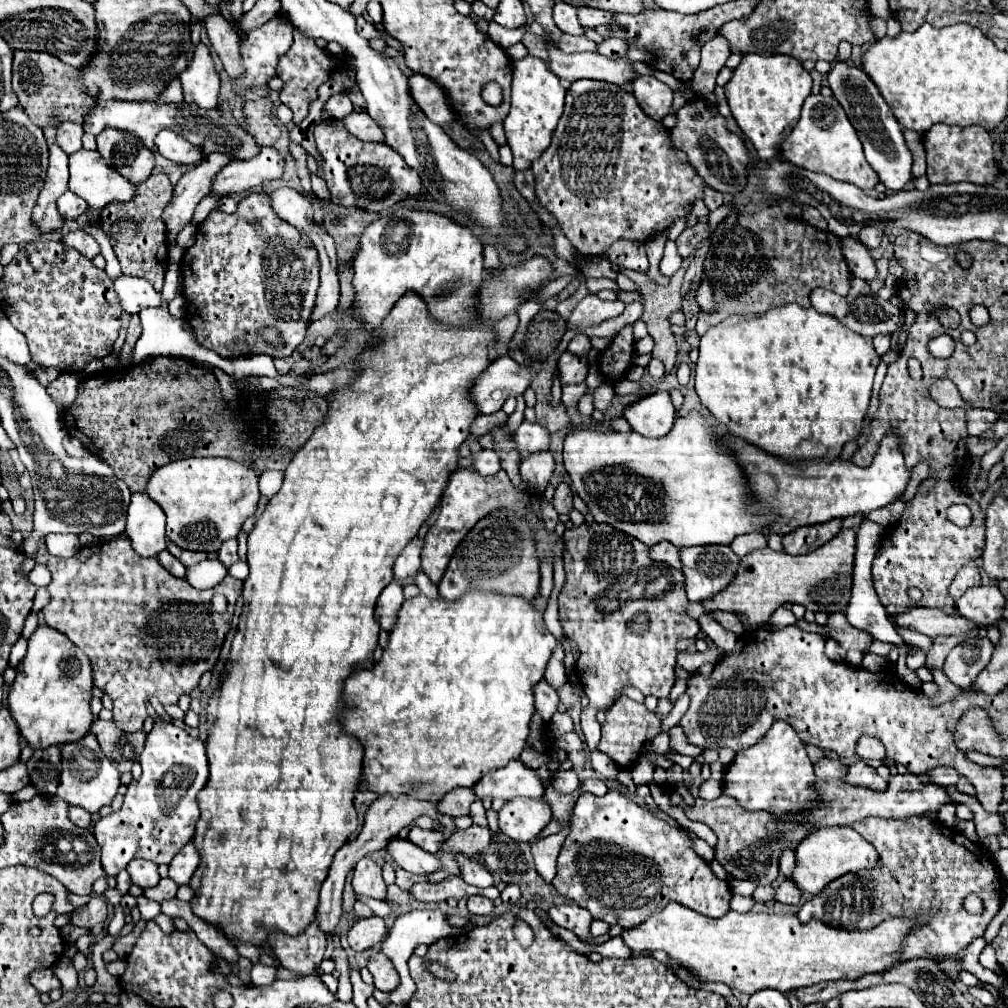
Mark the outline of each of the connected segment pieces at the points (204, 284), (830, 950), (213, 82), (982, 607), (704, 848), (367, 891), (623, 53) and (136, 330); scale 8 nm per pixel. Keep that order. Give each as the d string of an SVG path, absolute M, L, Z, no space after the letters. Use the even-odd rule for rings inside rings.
M249 193L239 201L235 213L227 215L221 209L213 209L207 219L199 223L195 243L185 251L181 261L181 279L181 295L187 301L185 319L199 345L227 359L263 353L271 355L273 347L263 343L259 331L265 325L275 325L285 339L285 347L277 349L277 357L289 357L303 343L311 321L319 287L319 257L315 249L301 247L299 231L271 211L267 193Z
M667 903L659 913L651 915L643 925L635 929L625 929L621 933L625 945L633 953L641 951L665 951L671 959L679 961L685 969L693 971L701 981L721 981L731 989L741 993L755 993L759 989L777 989L791 991L807 985L815 985L821 981L835 979L859 979L865 973L879 973L899 963L899 947L907 931L911 929L911 921L907 919L887 919L869 931L845 931L833 929L825 923L813 919L811 923L799 923L795 915L775 915L775 913L737 913L729 911L719 919L703 917L693 909L687 909L679 903Z
M203 43L195 47L193 61L179 75L183 97L187 103L197 103L201 109L215 109L219 95L219 75L211 61L209 49Z
M997 585L971 587L957 601L957 609L963 617L981 625L995 625L1003 617L1005 597Z
M689 831L689 837L691 837L691 841L693 841L695 853L697 853L701 859L707 859L707 863L711 863L711 861L713 861L713 849L711 849L701 837L697 837L697 835L691 833L691 831Z
M363 857L355 869L353 869L353 889L357 895L367 895L373 899L385 899L387 897L387 885L381 877L381 867L369 859Z
M619 37L605 39L603 43L597 45L597 51L605 57L627 57L627 49L629 49L629 41Z
M131 315L131 323L129 323L129 329L127 329L127 339L125 339L125 345L131 343L131 347L135 345L135 341L139 339L141 335L141 325L139 325L139 317L137 315Z

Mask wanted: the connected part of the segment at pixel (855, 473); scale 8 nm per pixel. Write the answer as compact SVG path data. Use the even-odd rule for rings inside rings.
M890 429L869 467L857 467L851 461L841 457L833 461L811 459L811 461L785 461L777 455L765 453L763 449L747 443L745 439L733 437L729 447L737 453L737 461L747 469L751 491L757 495L763 505L769 505L773 511L779 509L779 523L771 525L773 533L787 535L791 529L803 525L825 523L835 517L849 517L855 513L869 515L875 509L881 509L897 501L911 479L911 469L905 465L901 448L898 445L898 433Z

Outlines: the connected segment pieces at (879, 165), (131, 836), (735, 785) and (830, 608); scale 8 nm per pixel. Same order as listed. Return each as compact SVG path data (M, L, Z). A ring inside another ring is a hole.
M835 61L831 65L831 71L827 73L827 81L833 91L833 97L841 103L851 125L855 127L863 143L867 163L877 171L879 181L885 183L887 189L891 191L901 191L911 181L913 155L905 143L901 125L897 123L891 109L885 105L877 85L871 81L871 77L867 77L867 73L861 67L849 65L847 61ZM855 113L857 113L857 119L855 119Z
M157 717L139 761L143 773L127 785L123 807L107 817L101 817L93 827L107 875L117 875L137 857L149 859L157 865L169 863L175 853L193 839L199 819L197 793L209 779L205 741L193 739L185 729Z
M775 721L757 745L737 753L735 761L727 765L723 777L725 795L735 797L749 811L765 809L775 817L783 817L791 811L811 809L815 805L811 803L815 801L813 785L815 773L813 763L807 757L806 745L785 721Z
M841 529L837 537L805 555L789 555L769 547L753 551L741 559L735 581L713 599L703 601L703 605L707 611L735 613L747 623L749 629L763 627L773 611L783 603L801 603L805 609L823 611L829 615L845 611L853 585L853 561L857 549L855 541L857 535L853 529Z

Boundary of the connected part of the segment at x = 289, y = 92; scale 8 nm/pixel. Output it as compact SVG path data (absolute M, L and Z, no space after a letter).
M295 31L295 41L293 41L291 49L287 51L285 57L279 59L279 73L277 75L285 81L285 87L279 91L281 103L285 103L293 111L293 121L297 125L307 117L309 103L313 99L317 99L317 87L321 83L325 83L335 69L337 69L335 59L325 49L319 49L315 45L315 39L309 39L305 35L301 35L299 31Z

